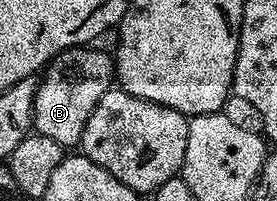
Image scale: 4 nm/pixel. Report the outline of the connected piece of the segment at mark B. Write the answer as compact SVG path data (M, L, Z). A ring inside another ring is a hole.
M79 46L65 48L54 60L46 65L38 80L38 89L34 95L34 126L33 131L44 138L52 138L52 142L62 145L63 149L70 150L73 146L81 145L84 126L96 110L100 98L109 92L116 80L116 64L106 52L94 48L98 46Z

